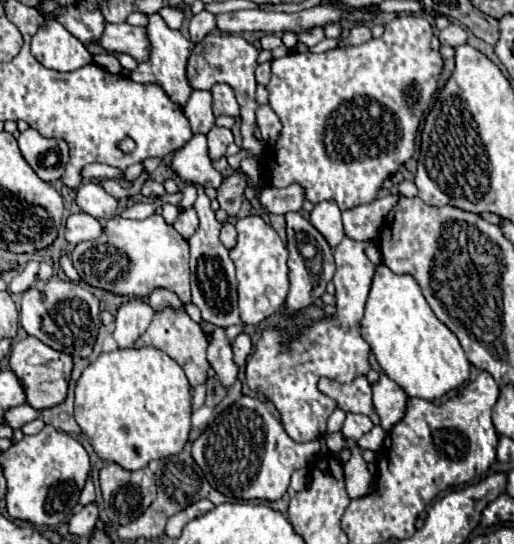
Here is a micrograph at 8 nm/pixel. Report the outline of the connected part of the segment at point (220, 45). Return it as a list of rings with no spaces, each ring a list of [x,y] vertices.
[[[206,35],[200,43],[196,43],[196,47],[192,49],[190,57],[188,57],[188,65],[186,65],[186,77],[192,89],[210,89],[216,83],[228,83],[234,93],[236,99],[240,103],[240,117],[242,117],[242,149],[246,149],[250,153],[250,157],[260,157],[264,147],[262,143],[254,137],[254,129],[256,129],[256,109],[258,103],[254,101],[254,91],[256,91],[256,79],[254,79],[254,69],[256,69],[256,59],[258,59],[258,51],[240,35]]]

